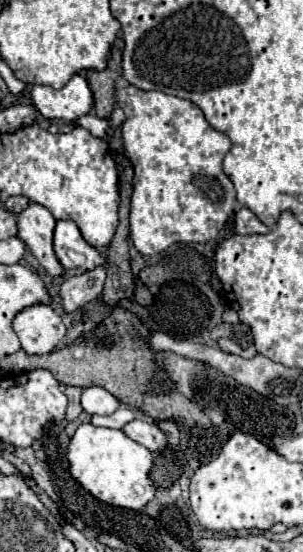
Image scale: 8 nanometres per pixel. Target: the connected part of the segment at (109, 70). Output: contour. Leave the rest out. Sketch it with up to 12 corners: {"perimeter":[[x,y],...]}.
{"perimeter":[[117,39],[103,71],[87,71],[97,117],[113,111],[123,41]]}

